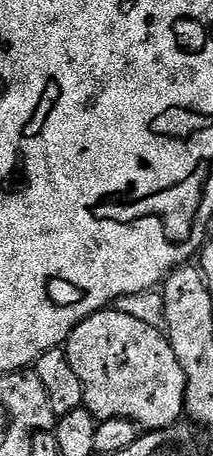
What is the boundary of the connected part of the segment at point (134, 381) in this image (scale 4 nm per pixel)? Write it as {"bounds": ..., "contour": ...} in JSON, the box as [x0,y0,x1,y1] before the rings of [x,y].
{"bounds":[64,308,186,432],"contour":[[[115,308],[97,310],[70,333],[70,341],[64,349],[68,364],[72,364],[72,369],[76,371],[76,377],[84,388],[83,407],[92,412],[94,418],[123,418],[149,432],[175,426],[183,417],[186,409],[184,368],[180,368],[180,360],[176,360],[176,352],[172,352],[170,339],[161,329],[149,327],[143,321]]]}

